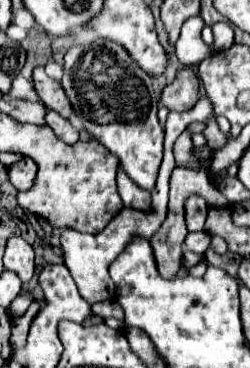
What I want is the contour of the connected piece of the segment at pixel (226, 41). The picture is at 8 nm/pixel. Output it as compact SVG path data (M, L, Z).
M219 22L213 26L213 34L215 34L215 52L221 52L221 50L229 50L233 46L233 28L225 22Z

